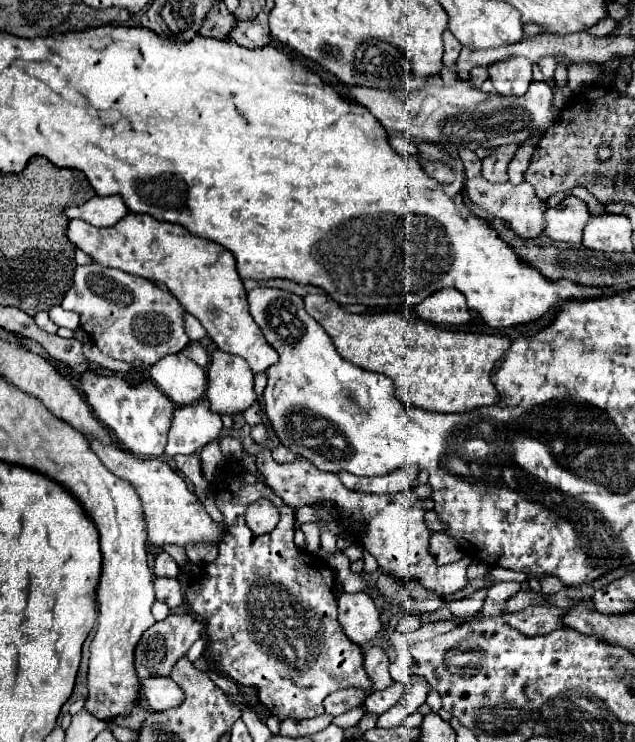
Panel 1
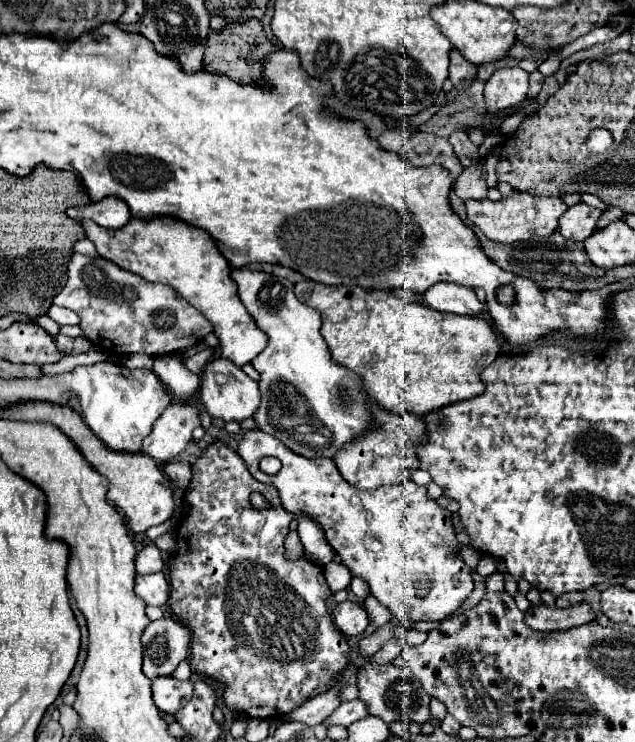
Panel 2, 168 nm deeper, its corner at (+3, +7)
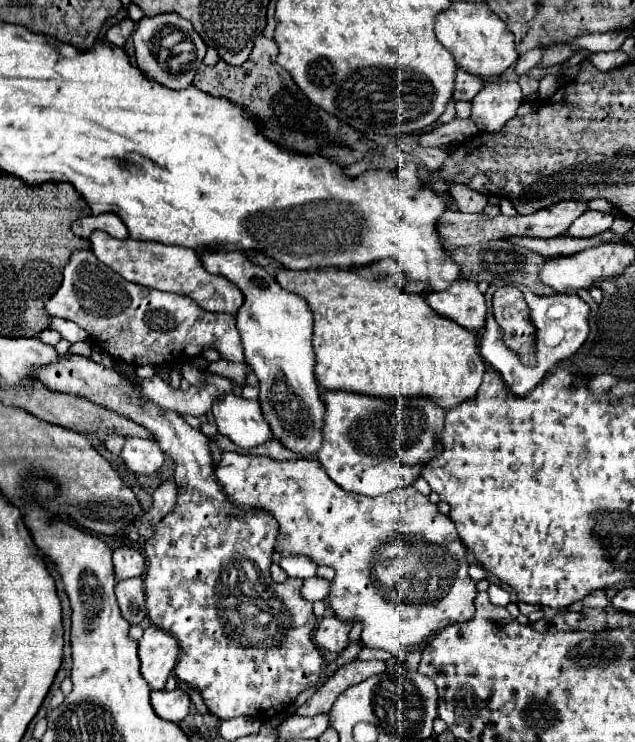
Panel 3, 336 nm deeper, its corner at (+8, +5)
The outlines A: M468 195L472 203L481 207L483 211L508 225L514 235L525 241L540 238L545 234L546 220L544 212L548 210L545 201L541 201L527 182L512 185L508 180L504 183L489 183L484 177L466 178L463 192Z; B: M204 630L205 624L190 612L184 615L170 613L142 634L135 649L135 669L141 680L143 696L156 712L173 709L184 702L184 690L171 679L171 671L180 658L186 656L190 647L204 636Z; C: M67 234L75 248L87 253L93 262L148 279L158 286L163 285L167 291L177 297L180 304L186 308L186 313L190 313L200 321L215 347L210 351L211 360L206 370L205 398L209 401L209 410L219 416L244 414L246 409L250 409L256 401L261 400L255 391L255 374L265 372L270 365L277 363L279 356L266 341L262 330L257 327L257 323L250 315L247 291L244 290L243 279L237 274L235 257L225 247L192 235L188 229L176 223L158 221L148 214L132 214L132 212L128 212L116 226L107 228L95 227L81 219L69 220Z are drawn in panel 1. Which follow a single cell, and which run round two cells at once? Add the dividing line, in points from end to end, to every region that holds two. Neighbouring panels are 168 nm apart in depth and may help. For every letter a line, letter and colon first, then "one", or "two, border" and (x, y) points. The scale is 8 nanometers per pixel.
A: one
B: two, border (169, 676), (161, 675), (141, 680)
C: two, border (215, 348), (236, 354), (247, 363), (249, 369), (254, 374)

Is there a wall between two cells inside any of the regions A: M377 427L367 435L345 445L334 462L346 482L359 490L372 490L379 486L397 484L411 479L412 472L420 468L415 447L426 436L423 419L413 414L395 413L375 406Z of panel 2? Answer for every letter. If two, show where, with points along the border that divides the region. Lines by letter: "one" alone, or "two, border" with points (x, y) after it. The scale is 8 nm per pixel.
A: one

